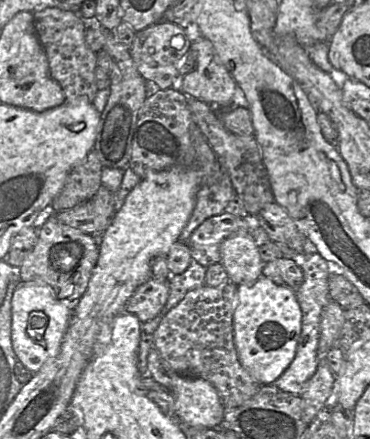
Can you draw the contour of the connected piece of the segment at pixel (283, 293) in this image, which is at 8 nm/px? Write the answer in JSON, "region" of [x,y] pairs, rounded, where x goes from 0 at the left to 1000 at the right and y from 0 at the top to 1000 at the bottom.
{"region":[[[714,626],[681,645],[643,649],[643,690],[630,713],[632,786],[651,829],[703,875],[741,875],[784,831],[800,806],[814,747],[816,708],[789,658],[746,647]]]}

